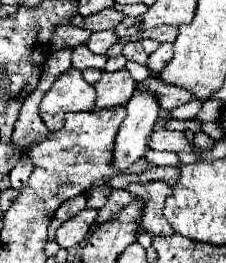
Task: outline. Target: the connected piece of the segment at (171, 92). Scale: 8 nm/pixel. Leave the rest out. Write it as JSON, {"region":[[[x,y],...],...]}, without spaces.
{"region":[[[146,79],[146,81],[140,81],[136,85],[136,91],[148,91],[148,89],[154,91],[154,95],[158,99],[158,107],[164,113],[170,113],[174,107],[190,101],[190,93],[188,91],[182,91],[180,87],[164,85],[164,83],[156,81],[156,79]]]}

